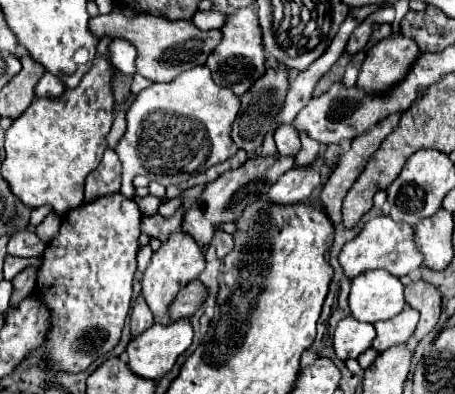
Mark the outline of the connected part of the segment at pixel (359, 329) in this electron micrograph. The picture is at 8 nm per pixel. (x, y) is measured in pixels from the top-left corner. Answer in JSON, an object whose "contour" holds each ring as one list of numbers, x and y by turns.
{"contour":[[348,316,338,322,334,332,334,350,340,360,358,358,364,350,372,346,376,338,376,328,372,324,358,322,354,316]]}

